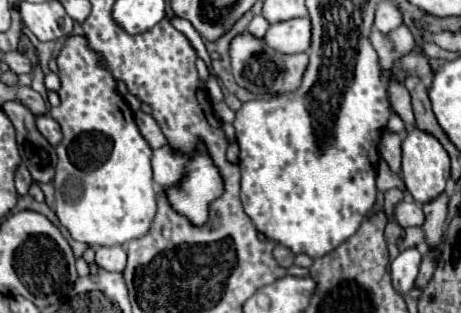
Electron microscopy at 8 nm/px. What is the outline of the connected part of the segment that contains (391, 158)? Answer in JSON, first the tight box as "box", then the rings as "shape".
{"box":[379,132,401,174],"shape":[[[383,132],[381,142],[379,142],[379,152],[383,160],[389,164],[389,168],[399,174],[401,172],[401,138],[399,134],[389,134]]]}

